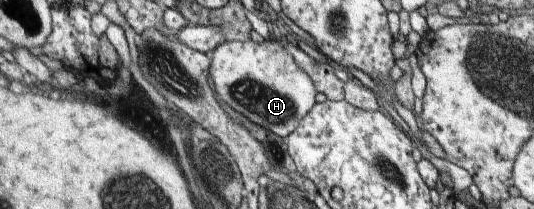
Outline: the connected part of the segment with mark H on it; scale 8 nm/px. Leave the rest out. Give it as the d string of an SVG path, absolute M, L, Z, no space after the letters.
M273 38L259 42L224 41L213 52L212 82L217 98L251 122L286 139L316 106L318 91L283 44Z

